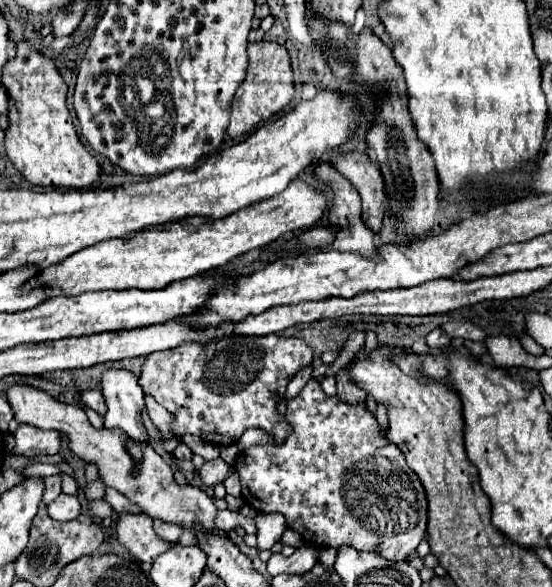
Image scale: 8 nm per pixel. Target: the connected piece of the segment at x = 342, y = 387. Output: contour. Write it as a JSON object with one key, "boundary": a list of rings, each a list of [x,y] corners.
{"boundary":[[[341,369],[335,375],[335,379],[337,379],[337,395],[339,395],[339,399],[343,399],[347,403],[361,403],[361,405],[365,405],[365,397],[367,395],[363,393],[363,389],[359,389],[353,383],[353,379],[351,379],[347,369]]]}

